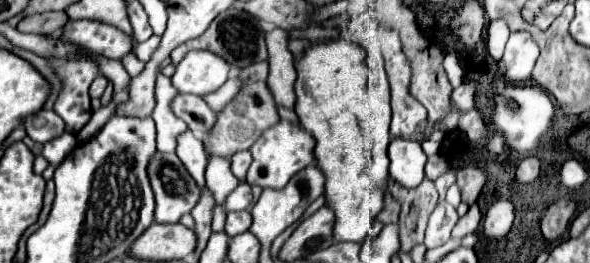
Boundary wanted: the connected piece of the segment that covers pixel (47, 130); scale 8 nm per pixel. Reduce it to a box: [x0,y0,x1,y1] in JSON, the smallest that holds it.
[25,110,65,142]

